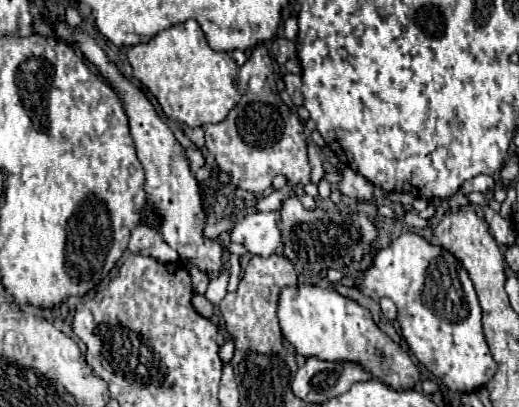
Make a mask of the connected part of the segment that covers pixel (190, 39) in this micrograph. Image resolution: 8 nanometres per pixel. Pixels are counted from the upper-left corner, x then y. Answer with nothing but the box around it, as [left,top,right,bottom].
[128,19,240,127]

